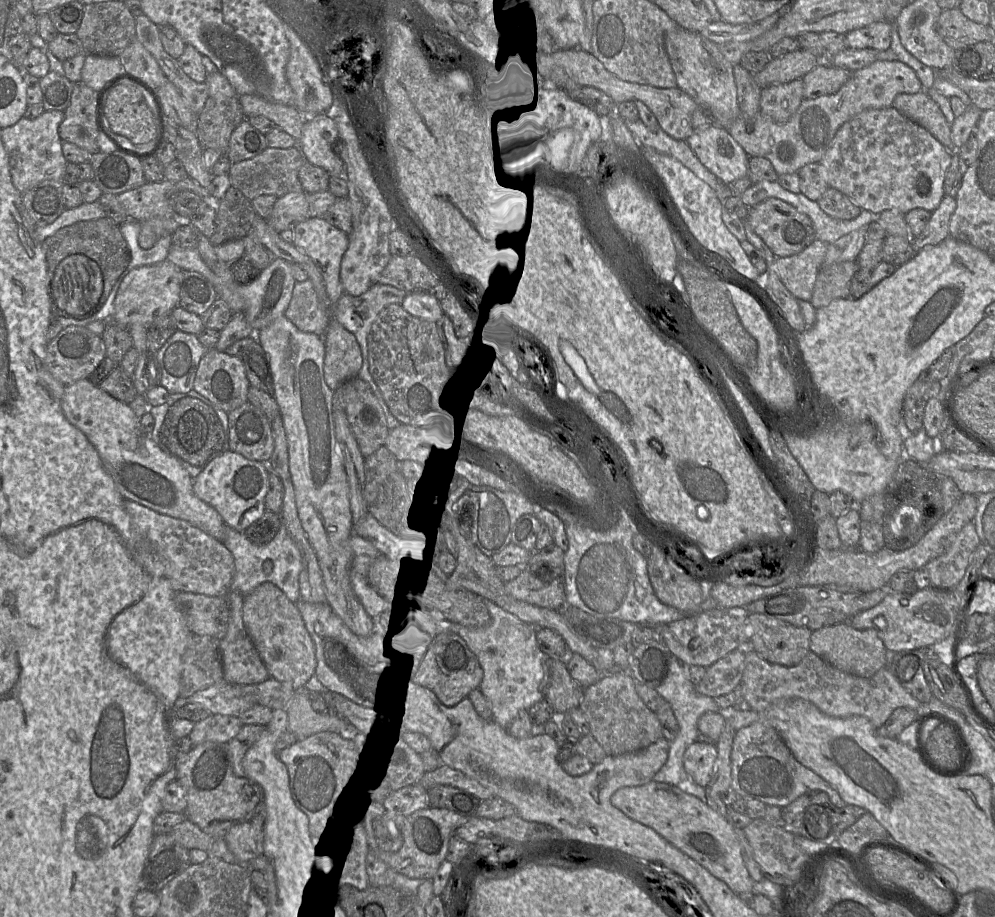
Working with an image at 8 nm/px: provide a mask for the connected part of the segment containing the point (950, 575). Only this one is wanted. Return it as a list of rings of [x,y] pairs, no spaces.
[[[974,522],[967,523],[956,534],[949,549],[924,566],[929,573],[931,586],[945,590],[955,589],[964,577],[970,558],[979,544]]]

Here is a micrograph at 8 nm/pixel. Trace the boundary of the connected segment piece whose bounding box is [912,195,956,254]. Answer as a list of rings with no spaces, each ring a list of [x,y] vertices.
[[[944,195],[939,206],[932,212],[932,216],[924,231],[917,237],[912,237],[915,254],[926,246],[937,245],[949,237],[949,223],[956,209],[956,199]]]

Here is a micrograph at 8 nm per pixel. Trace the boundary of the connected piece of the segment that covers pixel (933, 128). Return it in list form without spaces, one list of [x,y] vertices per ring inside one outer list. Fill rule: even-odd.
[[[926,90],[915,94],[899,94],[895,97],[892,107],[924,127],[951,153],[954,152],[951,126],[946,121],[938,104],[928,95]]]

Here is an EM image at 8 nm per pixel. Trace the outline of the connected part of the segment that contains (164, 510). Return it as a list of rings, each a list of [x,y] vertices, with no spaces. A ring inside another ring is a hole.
[[[88,378],[65,385],[61,408],[66,419],[81,430],[97,450],[103,467],[126,500],[160,514],[185,520],[222,542],[225,522],[209,504],[197,497],[193,478],[176,458],[167,455],[143,430],[128,404],[117,400]]]

